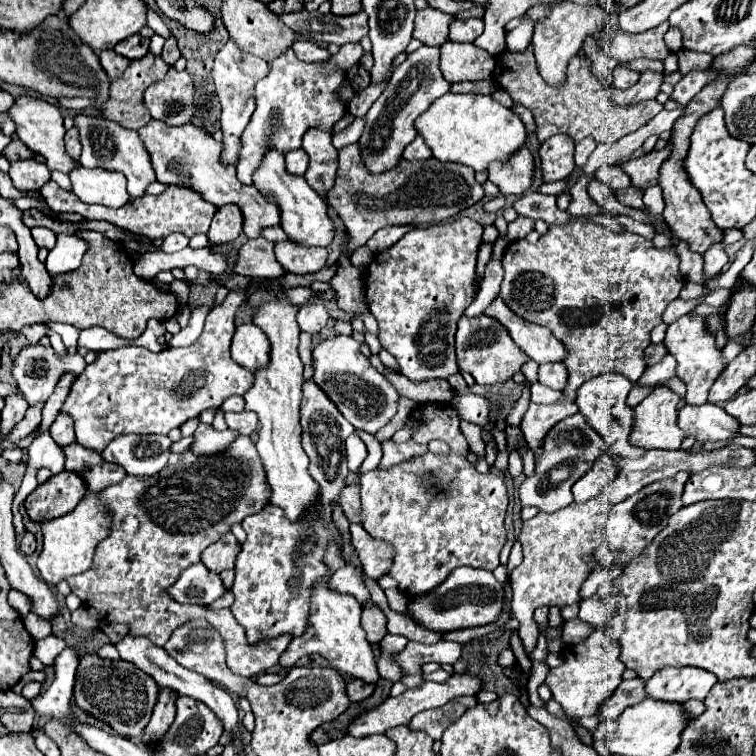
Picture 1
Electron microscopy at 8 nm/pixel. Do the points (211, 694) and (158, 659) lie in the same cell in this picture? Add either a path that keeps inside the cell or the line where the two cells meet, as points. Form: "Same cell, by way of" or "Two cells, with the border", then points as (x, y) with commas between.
Same cell, by way of (193, 682)

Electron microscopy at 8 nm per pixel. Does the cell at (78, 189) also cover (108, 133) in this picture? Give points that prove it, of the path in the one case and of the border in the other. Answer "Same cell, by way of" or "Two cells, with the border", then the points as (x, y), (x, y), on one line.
Two cells, with the border (79, 165), (81, 167), (86, 168), (102, 167), (107, 171), (122, 173), (126, 177), (126, 188), (130, 199)

